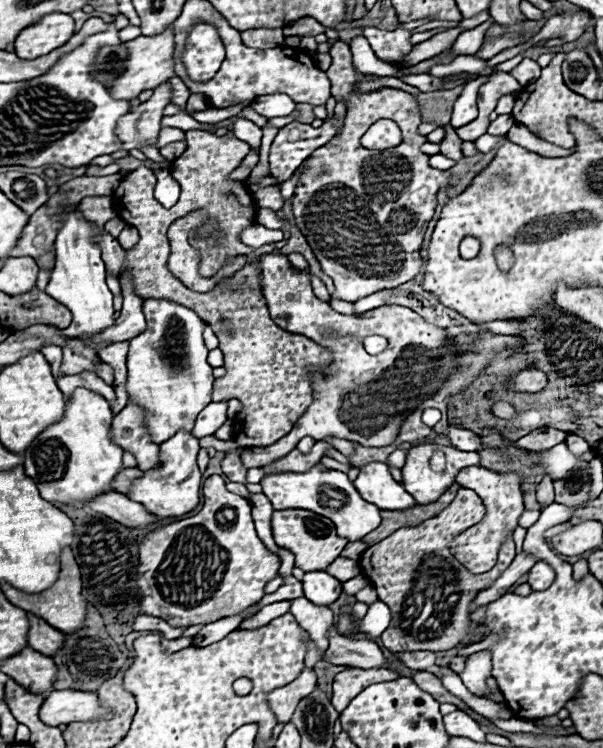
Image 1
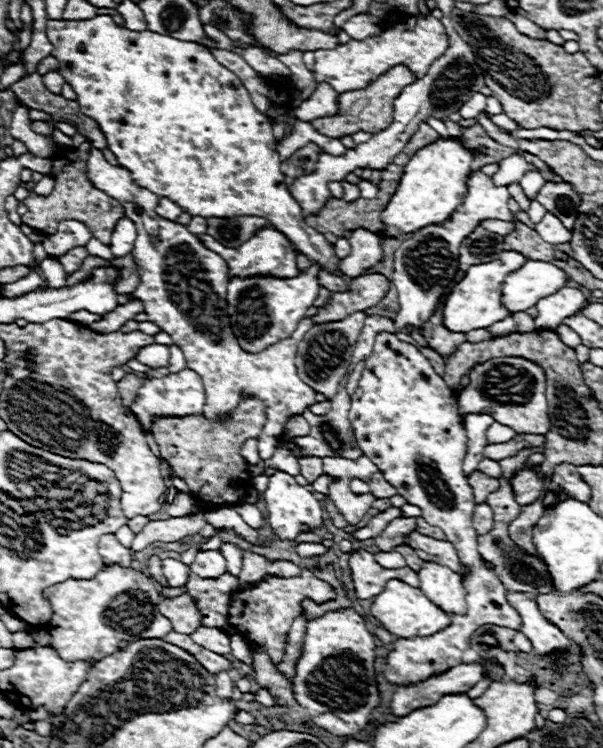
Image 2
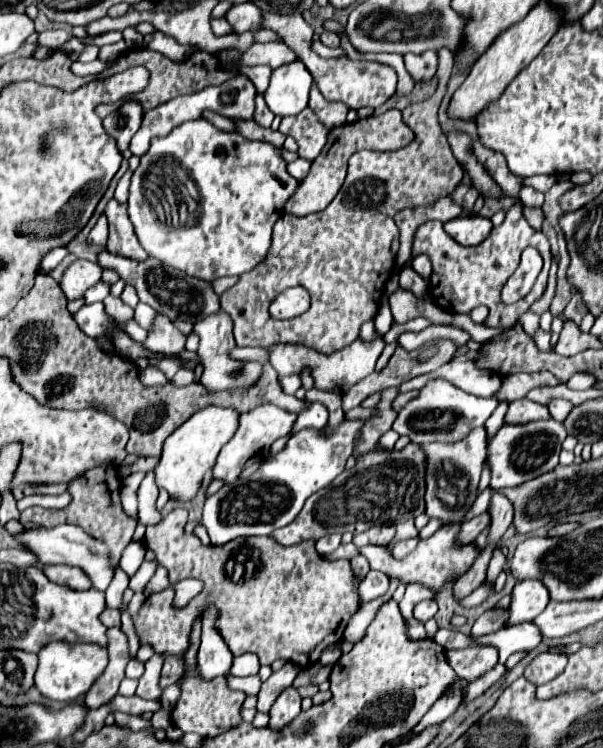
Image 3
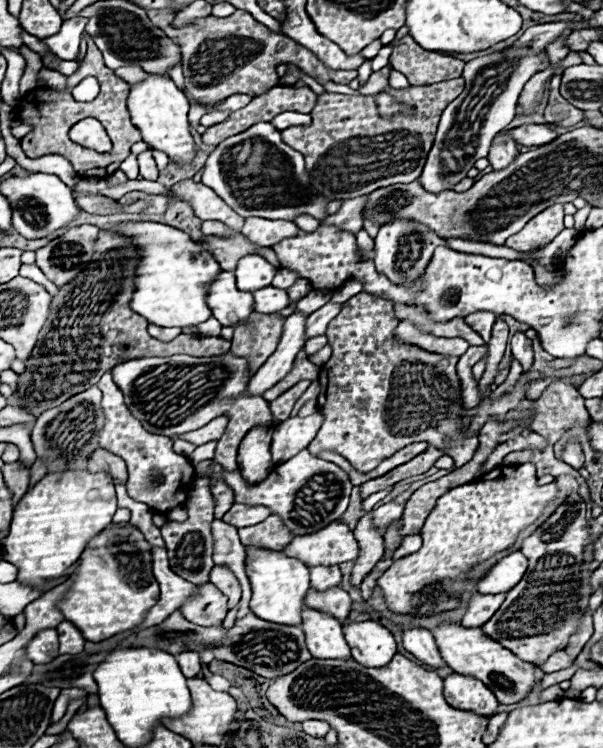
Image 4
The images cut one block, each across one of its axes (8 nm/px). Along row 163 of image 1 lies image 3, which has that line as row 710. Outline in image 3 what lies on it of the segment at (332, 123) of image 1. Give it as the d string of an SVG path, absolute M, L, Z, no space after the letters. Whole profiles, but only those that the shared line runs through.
M288 686L276 698L276 710L270 710L270 728L282 730L300 712L302 712L302 696L298 694L298 690L294 686Z

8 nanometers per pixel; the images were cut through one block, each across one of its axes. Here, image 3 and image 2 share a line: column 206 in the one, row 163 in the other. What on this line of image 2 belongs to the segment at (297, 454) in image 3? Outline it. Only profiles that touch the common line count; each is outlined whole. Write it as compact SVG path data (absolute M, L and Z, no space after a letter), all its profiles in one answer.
M512 154L504 160L500 160L500 170L492 176L492 182L496 186L508 186L512 182L520 182L520 178L528 172L528 170L536 170L530 162L526 162L526 158L522 154Z

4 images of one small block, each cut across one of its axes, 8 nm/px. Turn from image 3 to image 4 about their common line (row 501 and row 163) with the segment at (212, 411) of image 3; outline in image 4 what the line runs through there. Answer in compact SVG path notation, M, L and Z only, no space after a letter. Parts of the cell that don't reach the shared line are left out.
M150 74L144 82L132 84L130 86L130 96L128 96L128 110L132 116L132 122L142 130L144 142L160 152L166 152L170 160L188 164L196 156L196 144L190 134L190 122L188 122L188 108L190 102L186 94L166 76L156 76Z

